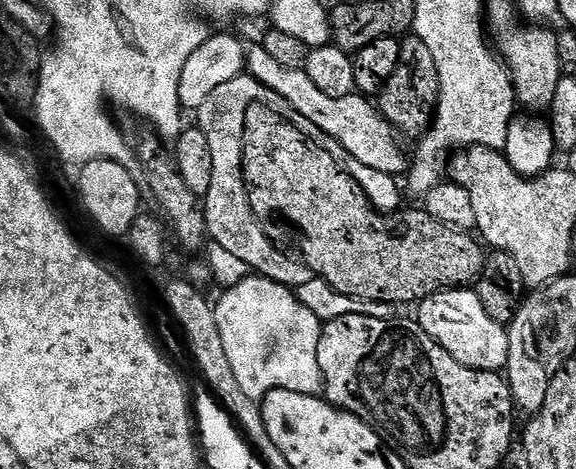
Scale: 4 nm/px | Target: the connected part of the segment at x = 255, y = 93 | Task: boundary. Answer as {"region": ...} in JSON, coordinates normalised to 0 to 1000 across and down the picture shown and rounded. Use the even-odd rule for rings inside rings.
{"region":[[[424,156],[405,164],[405,173],[391,173],[391,181],[377,181],[377,190],[363,198],[356,224],[342,232],[342,269],[356,284],[363,301],[363,326],[370,335],[370,394],[363,394],[363,412],[349,433],[352,461],[359,465],[359,499],[365,516],[384,522],[384,531],[425,557],[425,565],[432,565],[441,584],[517,616],[530,608],[530,599],[543,593],[540,576],[531,561],[517,550],[503,552],[495,537],[483,535],[470,520],[469,505],[457,495],[458,478],[436,452],[429,397],[422,384],[425,241],[432,241],[432,224],[441,220],[479,232],[493,226],[491,209],[479,194]]]}

